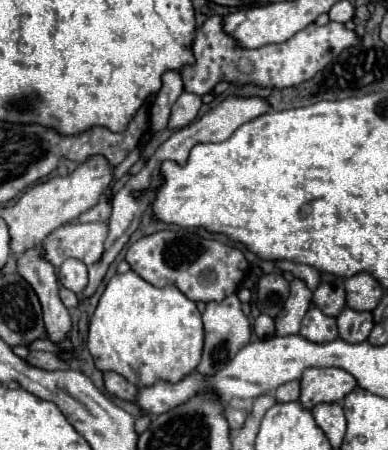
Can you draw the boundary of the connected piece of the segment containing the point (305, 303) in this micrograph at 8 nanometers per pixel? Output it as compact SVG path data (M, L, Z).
M295 279L291 283L291 295L285 301L283 311L275 317L275 335L295 335L299 333L301 319L305 317L309 305L311 305L311 291L301 279Z

